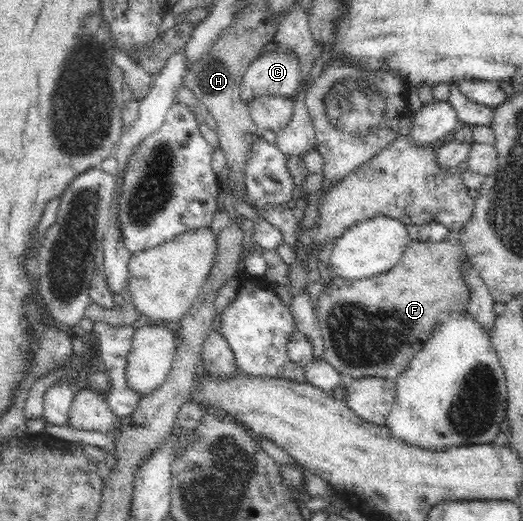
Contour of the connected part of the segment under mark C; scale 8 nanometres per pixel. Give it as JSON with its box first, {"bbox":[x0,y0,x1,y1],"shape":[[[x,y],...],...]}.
{"bbox":[241,45,301,101],"shape":[[[279,45],[269,52],[259,55],[245,70],[241,82],[241,99],[250,101],[251,97],[262,94],[290,97],[299,86],[301,78],[300,60],[293,50]]]}

